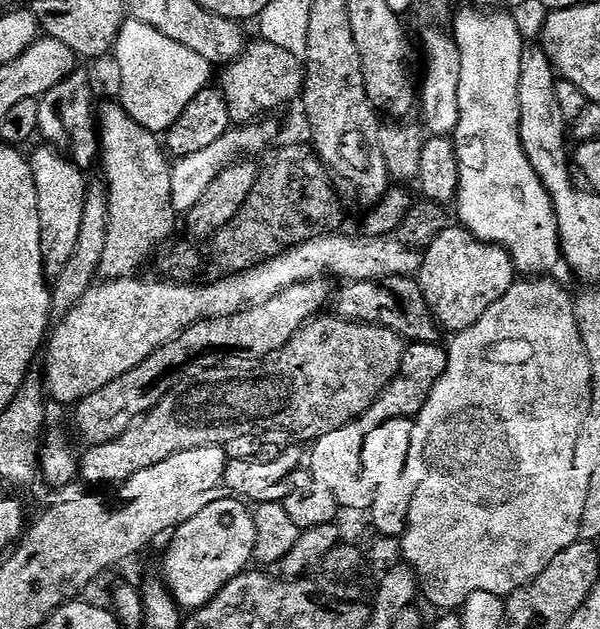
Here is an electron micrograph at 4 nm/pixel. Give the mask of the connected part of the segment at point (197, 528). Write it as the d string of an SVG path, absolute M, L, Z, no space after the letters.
M224 496L206 500L180 522L168 538L163 580L182 610L202 609L211 603L211 599L215 599L231 579L246 572L253 561L255 523L250 506L232 496Z

